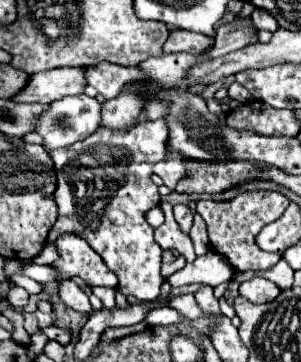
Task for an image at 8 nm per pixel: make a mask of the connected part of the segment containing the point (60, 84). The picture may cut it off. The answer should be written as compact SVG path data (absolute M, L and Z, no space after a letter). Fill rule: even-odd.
M52 69L44 73L36 73L30 77L26 89L16 95L16 101L26 101L26 103L52 103L58 101L66 95L80 95L86 87L86 77L84 69Z

